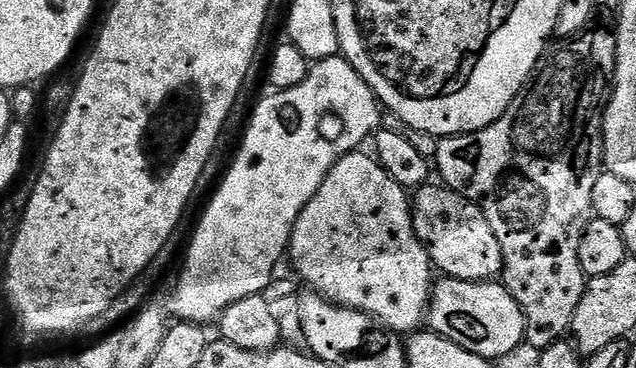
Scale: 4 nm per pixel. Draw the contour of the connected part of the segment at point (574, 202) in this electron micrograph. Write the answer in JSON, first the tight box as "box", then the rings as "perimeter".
{"box":[436,28,618,351],"perimeter":[[[587,28],[581,34],[573,38],[563,38],[555,41],[542,55],[538,66],[530,74],[526,86],[512,100],[512,104],[500,115],[491,126],[477,130],[471,134],[452,134],[449,138],[443,138],[438,143],[436,155],[436,174],[450,190],[456,191],[464,196],[472,204],[484,212],[484,220],[492,224],[492,232],[496,232],[496,240],[500,240],[502,249],[502,272],[500,281],[506,290],[520,304],[520,308],[526,317],[526,337],[524,342],[534,345],[536,349],[543,351],[557,342],[563,341],[570,334],[572,316],[580,304],[580,300],[586,294],[588,279],[580,268],[580,236],[584,236],[584,228],[588,228],[590,219],[594,217],[592,208],[592,187],[596,185],[596,176],[604,172],[604,155],[602,153],[602,115],[605,111],[607,101],[610,97],[612,83],[614,80],[614,60],[618,56],[618,40],[613,33],[606,30],[594,30]]]}

